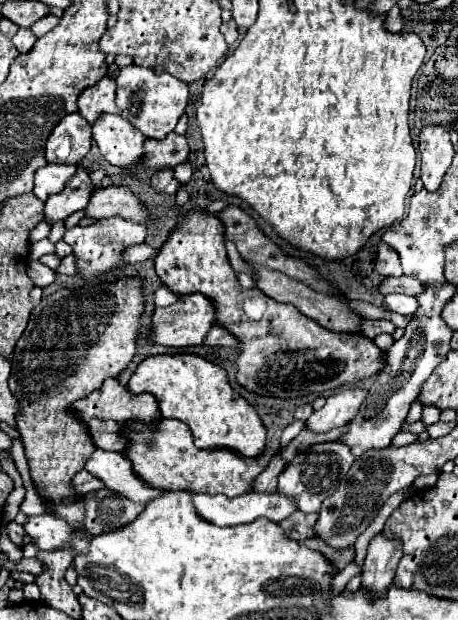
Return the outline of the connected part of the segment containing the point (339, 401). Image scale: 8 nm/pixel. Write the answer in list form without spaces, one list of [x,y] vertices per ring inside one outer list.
[[[359,388],[333,392],[327,398],[327,404],[309,416],[309,420],[305,422],[305,428],[315,434],[321,434],[321,432],[329,432],[333,428],[345,426],[351,420],[351,416],[355,416],[355,412],[359,410],[365,394],[367,392]]]

